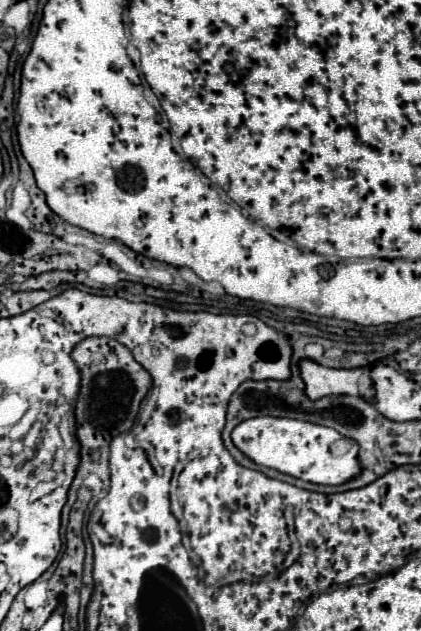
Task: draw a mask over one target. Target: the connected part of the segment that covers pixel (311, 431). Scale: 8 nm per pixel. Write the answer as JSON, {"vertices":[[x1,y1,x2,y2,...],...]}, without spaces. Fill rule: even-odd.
{"vertices":[[259,416,237,424,231,432,231,440,255,464,313,484,337,486,359,474,358,445,349,438,343,438,336,430,319,424]]}

